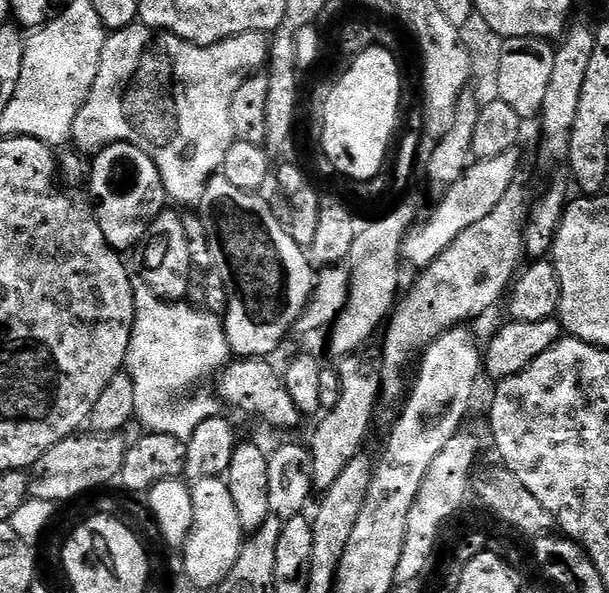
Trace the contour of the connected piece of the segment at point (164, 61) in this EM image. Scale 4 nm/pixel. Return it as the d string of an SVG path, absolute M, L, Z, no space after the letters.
M143 25L111 32L104 41L102 61L98 61L98 77L94 77L94 85L78 117L74 117L71 142L76 143L75 150L92 157L112 143L134 145L154 161L171 202L199 204L206 185L223 168L226 152L237 140L234 125L230 125L230 101L234 101L242 81L267 64L269 46L269 36L262 31L238 33L205 47Z

